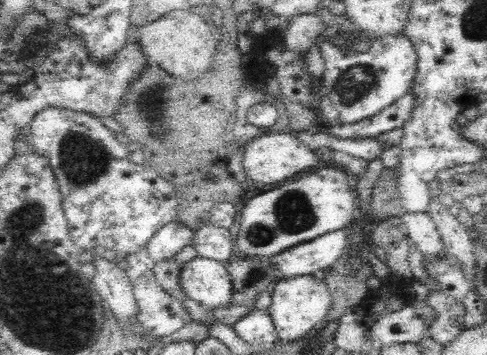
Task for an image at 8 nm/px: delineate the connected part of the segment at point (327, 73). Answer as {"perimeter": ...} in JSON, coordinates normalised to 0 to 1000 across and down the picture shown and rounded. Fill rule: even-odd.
{"perimeter":[[[828,93],[782,99],[760,115],[752,146],[706,146],[671,113],[657,113],[667,194],[659,234],[682,296],[696,313],[688,349],[725,349],[756,335],[832,270],[850,228],[858,158],[852,127]]]}

